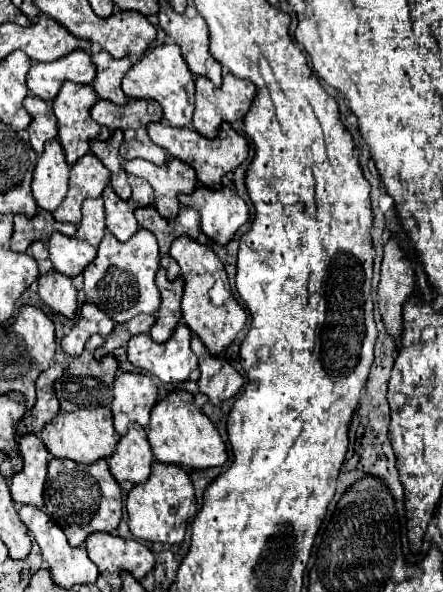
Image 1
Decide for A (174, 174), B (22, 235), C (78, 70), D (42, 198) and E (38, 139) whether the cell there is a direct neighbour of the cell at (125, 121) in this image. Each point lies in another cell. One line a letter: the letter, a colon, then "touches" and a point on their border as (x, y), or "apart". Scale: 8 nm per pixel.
A: touches (147, 160)
B: apart
C: apart
D: apart
E: apart

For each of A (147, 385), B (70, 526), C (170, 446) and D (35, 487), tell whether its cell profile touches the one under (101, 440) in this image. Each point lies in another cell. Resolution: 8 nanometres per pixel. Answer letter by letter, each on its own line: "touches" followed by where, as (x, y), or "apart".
A: touches (113, 422)
B: touches (77, 462)
C: apart
D: touches (44, 445)

